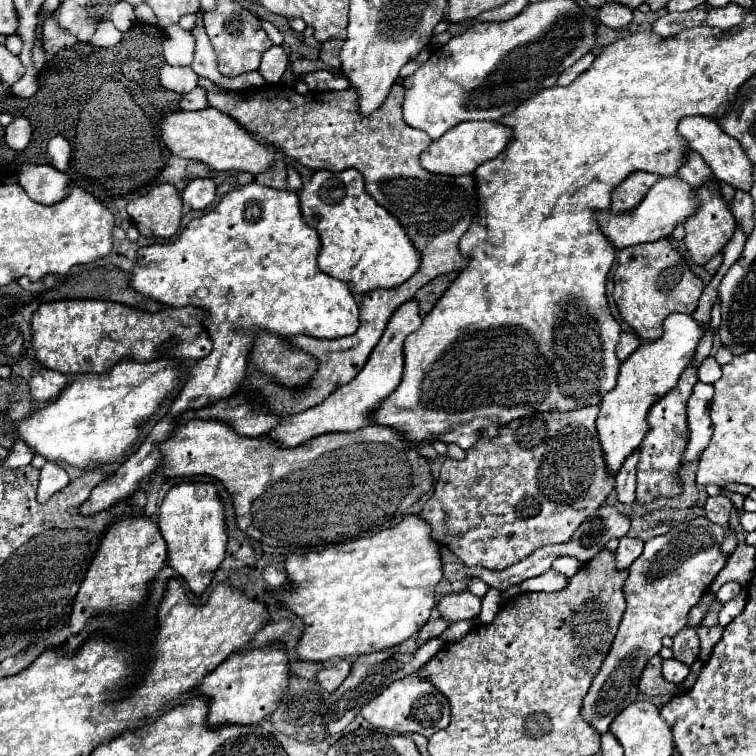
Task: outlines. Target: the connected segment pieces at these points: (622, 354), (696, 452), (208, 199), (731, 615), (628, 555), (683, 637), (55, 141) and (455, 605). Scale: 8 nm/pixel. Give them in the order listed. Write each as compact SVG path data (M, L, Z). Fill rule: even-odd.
M633 331L631 333L621 333L621 341L617 345L617 357L621 361L625 361L637 347L639 347L639 337Z
M693 389L691 397L687 401L689 439L687 439L681 467L687 467L689 463L699 461L699 455L705 451L705 447L713 435L713 423L709 419L709 407L707 407L707 393L709 393L709 389Z
M193 179L181 191L181 199L189 209L205 209L215 199L215 183L211 179Z
M739 595L737 599L729 601L729 603L721 609L721 613L719 613L719 625L725 627L725 625L727 625L731 619L735 619L743 609L745 609L745 595Z
M625 536L621 538L619 549L617 549L617 567L625 569L629 567L644 549L645 542L640 538L630 538Z
M683 627L673 637L673 657L691 665L699 655L699 639L695 633L695 627Z
M57 135L57 137L53 137L49 141L47 153L49 153L49 159L51 159L53 167L57 167L59 171L67 171L69 169L71 157L73 157L73 147L63 135Z
M469 591L449 593L437 601L437 611L449 625L453 625L457 621L477 617L481 611L481 599L471 595Z

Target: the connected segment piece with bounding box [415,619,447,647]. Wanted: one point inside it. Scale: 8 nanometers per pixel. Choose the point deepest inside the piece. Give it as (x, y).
(434, 628)

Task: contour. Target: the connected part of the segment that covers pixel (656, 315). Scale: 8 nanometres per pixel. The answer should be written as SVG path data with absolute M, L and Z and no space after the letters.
M671 237L657 239L653 243L625 247L617 253L617 271L613 299L619 307L621 317L629 327L645 341L657 339L663 333L663 319L673 313L693 313L697 301L705 289L703 279L699 279L685 263L683 255L677 251L677 245Z

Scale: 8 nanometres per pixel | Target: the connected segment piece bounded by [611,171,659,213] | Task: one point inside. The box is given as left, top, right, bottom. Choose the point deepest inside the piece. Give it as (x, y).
(627, 195)

